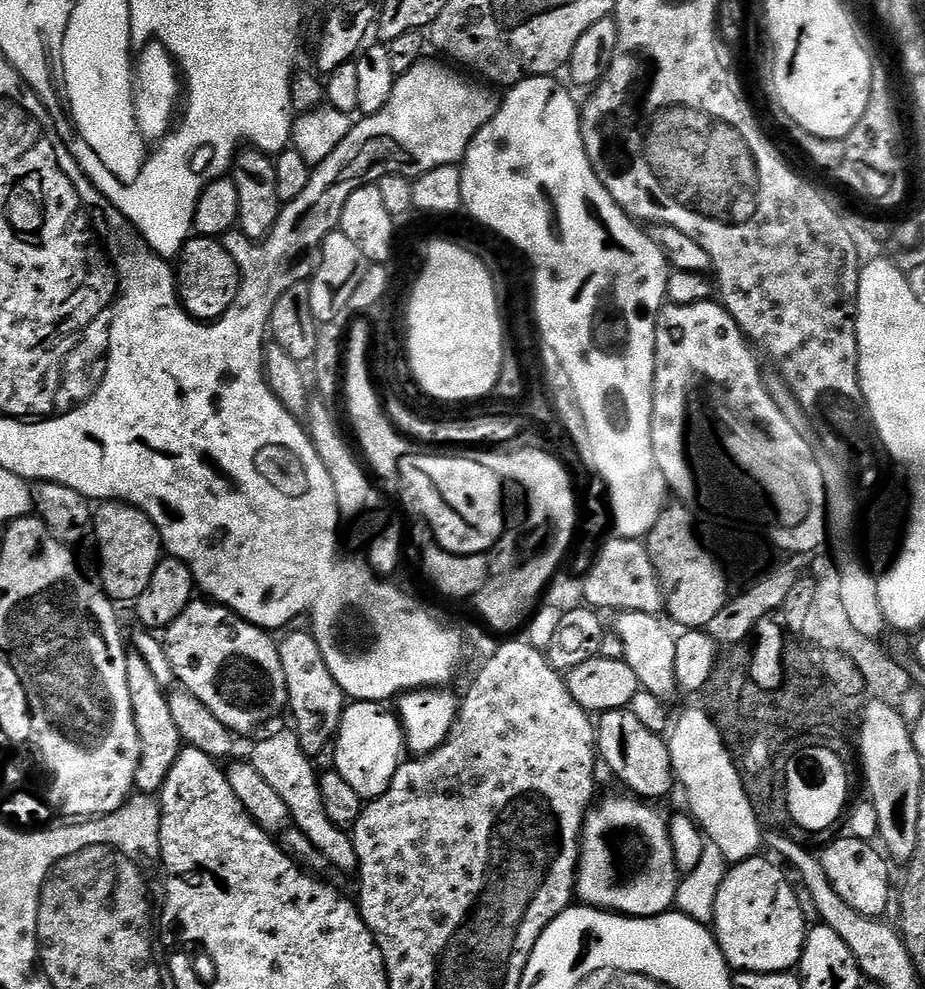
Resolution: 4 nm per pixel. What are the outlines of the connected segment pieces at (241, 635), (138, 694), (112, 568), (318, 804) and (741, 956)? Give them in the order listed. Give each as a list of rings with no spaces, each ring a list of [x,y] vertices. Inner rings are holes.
[[[208,598],[193,599],[185,606],[171,624],[163,629],[162,639],[166,658],[174,670],[179,687],[187,689],[198,698],[199,702],[214,714],[233,734],[252,732],[272,720],[285,707],[288,691],[286,690],[286,673],[282,670],[282,658],[277,641],[272,641],[271,631],[243,620],[237,612],[217,604]]]
[[[134,650],[129,651],[126,674],[130,686],[130,706],[134,710],[134,722],[138,726],[138,738],[142,746],[135,791],[140,794],[156,794],[166,782],[178,758],[182,741],[179,730],[174,724],[173,715],[170,714],[169,693],[165,685],[160,684],[158,678],[154,678],[150,666],[146,666],[146,658],[142,658]]]
[[[104,502],[94,512],[94,536],[95,532],[96,552],[100,555],[99,583],[103,591],[113,601],[136,602],[151,583],[151,576],[161,562],[160,531],[147,514],[132,505]]]
[[[295,731],[280,732],[277,736],[268,736],[256,744],[250,756],[250,763],[266,778],[266,783],[286,802],[291,823],[322,850],[322,854],[334,869],[340,872],[357,871],[356,851],[351,835],[340,828],[326,814],[326,806],[322,804],[322,790],[320,789],[320,776],[313,757],[307,756],[300,745],[300,737]]]
[[[760,859],[733,863],[727,869],[717,894],[714,935],[729,969],[792,972],[800,963],[806,925],[798,908],[793,881],[784,877],[785,869]]]

